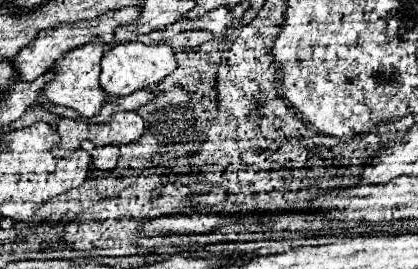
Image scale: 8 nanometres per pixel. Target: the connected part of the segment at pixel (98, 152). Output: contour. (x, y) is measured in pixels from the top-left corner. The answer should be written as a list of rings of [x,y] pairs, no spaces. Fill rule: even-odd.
[[[85,144],[83,148],[87,148],[89,156],[93,158],[95,168],[99,170],[113,170],[117,160],[119,160],[119,146],[93,146],[93,144]]]

